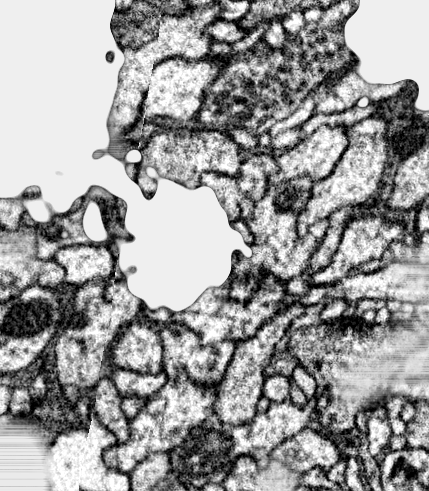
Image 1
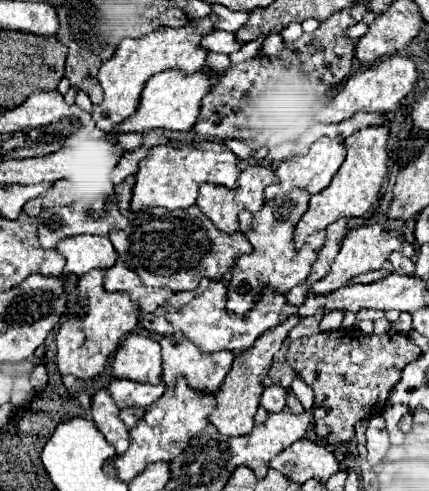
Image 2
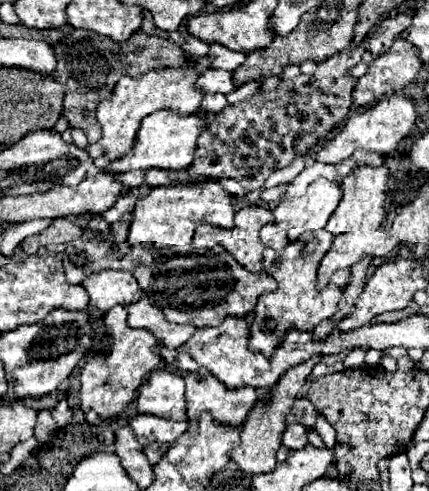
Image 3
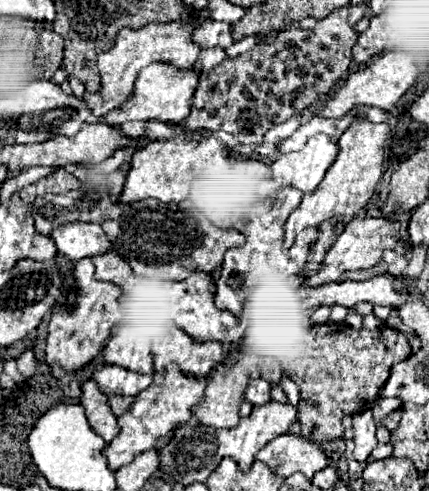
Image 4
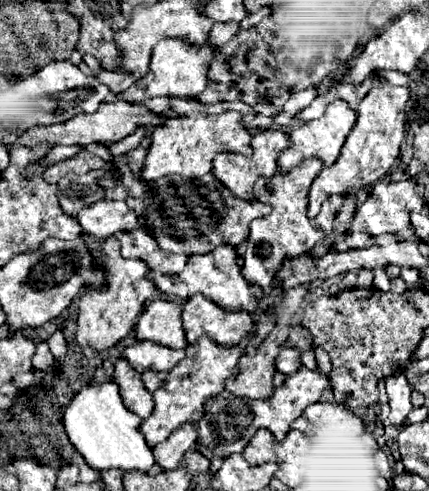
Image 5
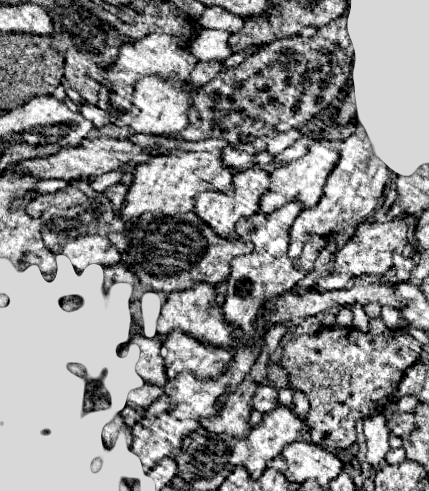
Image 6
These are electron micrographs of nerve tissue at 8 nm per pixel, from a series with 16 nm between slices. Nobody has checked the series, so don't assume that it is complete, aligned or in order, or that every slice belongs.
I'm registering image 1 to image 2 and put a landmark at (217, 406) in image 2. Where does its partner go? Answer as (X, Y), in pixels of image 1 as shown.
(218, 396)

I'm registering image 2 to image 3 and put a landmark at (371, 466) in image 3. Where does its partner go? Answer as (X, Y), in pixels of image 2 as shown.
(348, 428)

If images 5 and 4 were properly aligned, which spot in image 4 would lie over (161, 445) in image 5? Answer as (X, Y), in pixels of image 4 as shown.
(124, 470)

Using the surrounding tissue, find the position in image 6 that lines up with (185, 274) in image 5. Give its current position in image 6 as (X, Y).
(166, 310)

